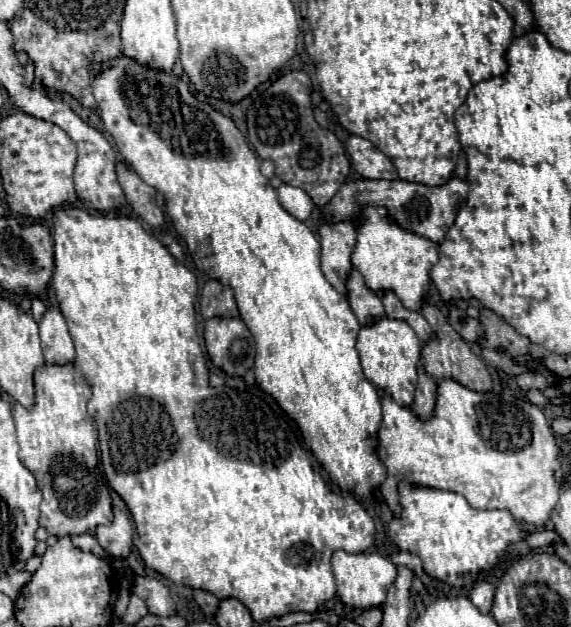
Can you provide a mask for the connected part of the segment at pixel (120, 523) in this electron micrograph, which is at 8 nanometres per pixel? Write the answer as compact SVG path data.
M115 508L113 510L115 518L109 526L97 526L97 540L101 544L101 548L109 554L109 556L123 556L127 558L129 550L131 550L131 538L133 538L133 526L129 522L129 518Z

